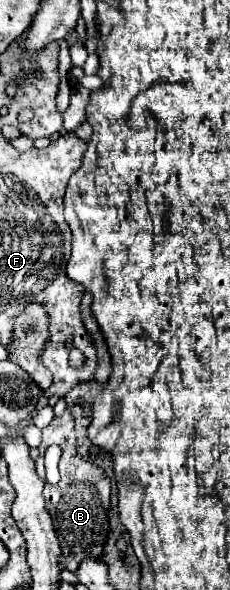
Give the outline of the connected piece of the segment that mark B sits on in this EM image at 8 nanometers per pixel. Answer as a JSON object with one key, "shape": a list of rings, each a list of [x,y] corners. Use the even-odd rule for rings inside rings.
{"shape":[[[64,411],[60,417],[54,417],[52,423],[44,429],[40,443],[40,457],[36,459],[36,471],[44,479],[44,451],[48,445],[58,443],[62,449],[60,457],[60,481],[56,485],[44,485],[46,509],[52,515],[62,555],[60,567],[68,571],[76,571],[80,561],[86,557],[100,557],[100,545],[108,535],[108,507],[110,507],[110,479],[106,473],[84,461],[76,451],[76,433],[74,433],[74,417],[70,411]]]}

